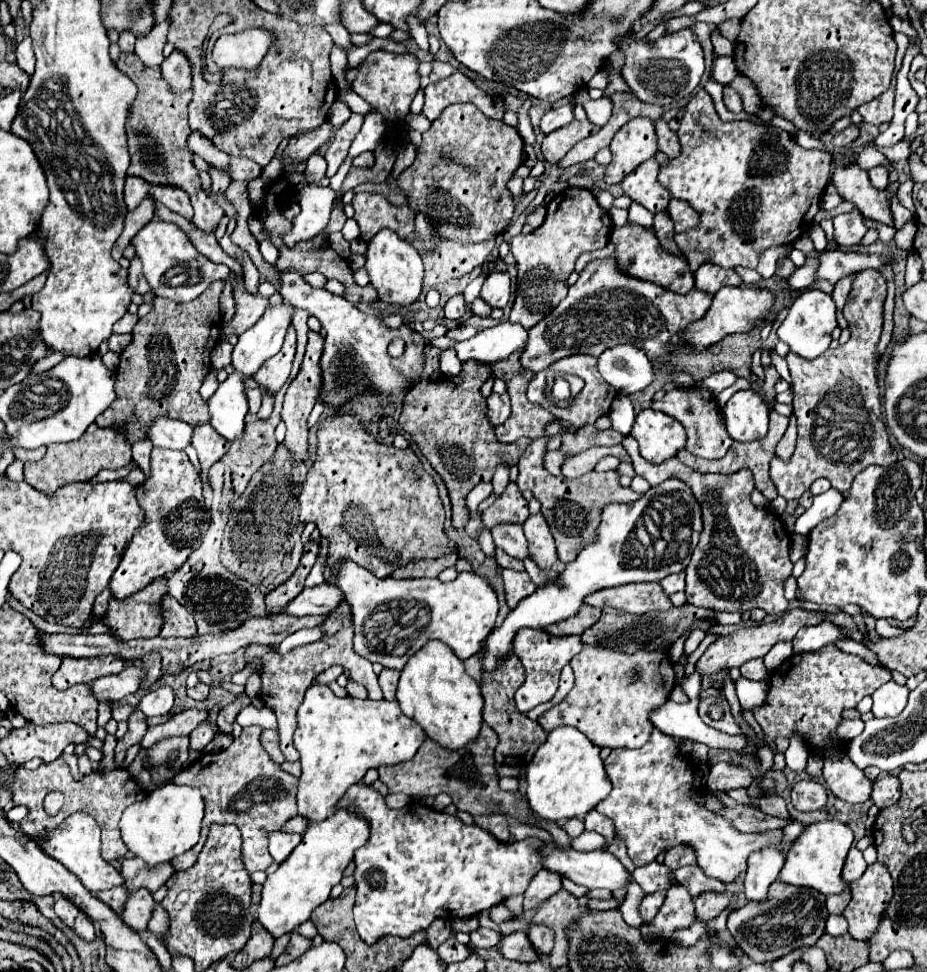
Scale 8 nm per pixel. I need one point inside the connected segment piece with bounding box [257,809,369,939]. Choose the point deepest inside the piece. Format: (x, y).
(304, 881)

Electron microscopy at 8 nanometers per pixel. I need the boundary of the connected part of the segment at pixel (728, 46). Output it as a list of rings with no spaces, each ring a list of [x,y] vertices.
[[[717,31],[711,33],[711,41],[713,41],[713,47],[715,47],[715,55],[717,57],[731,57],[733,55],[733,43],[729,39],[725,39],[723,35],[719,35]]]

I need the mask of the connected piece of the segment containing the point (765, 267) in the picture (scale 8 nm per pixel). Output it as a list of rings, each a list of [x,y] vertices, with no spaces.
[[[793,244],[773,246],[771,249],[767,249],[763,255],[761,255],[761,261],[759,261],[759,275],[763,279],[769,279],[775,275],[775,265],[777,265],[777,257],[781,253],[791,252],[794,249]]]

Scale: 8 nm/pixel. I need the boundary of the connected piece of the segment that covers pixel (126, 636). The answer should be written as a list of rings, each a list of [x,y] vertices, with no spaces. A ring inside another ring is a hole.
[[[157,579],[125,600],[109,599],[107,613],[101,617],[101,621],[119,641],[157,637],[163,627],[161,599],[165,595],[167,585]]]

